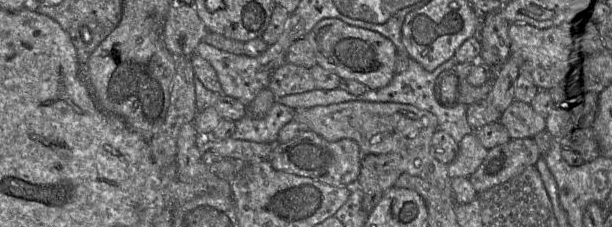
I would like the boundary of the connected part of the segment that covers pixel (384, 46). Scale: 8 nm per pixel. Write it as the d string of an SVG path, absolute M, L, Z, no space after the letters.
M328 18L319 21L304 38L314 51L317 65L333 72L342 80L355 80L368 89L376 90L387 86L396 74L396 47L378 32Z

